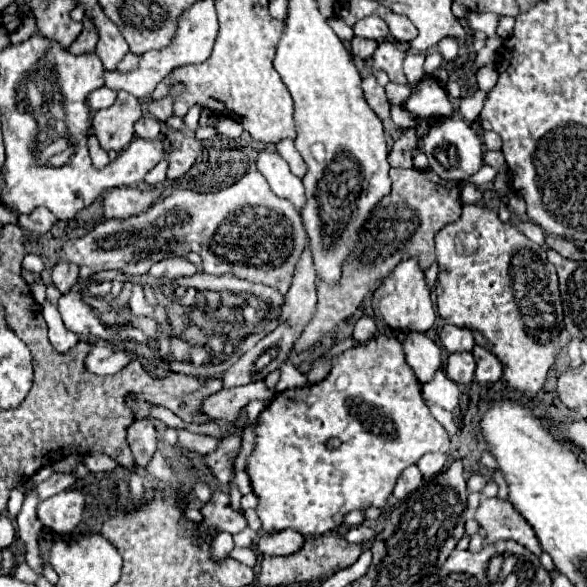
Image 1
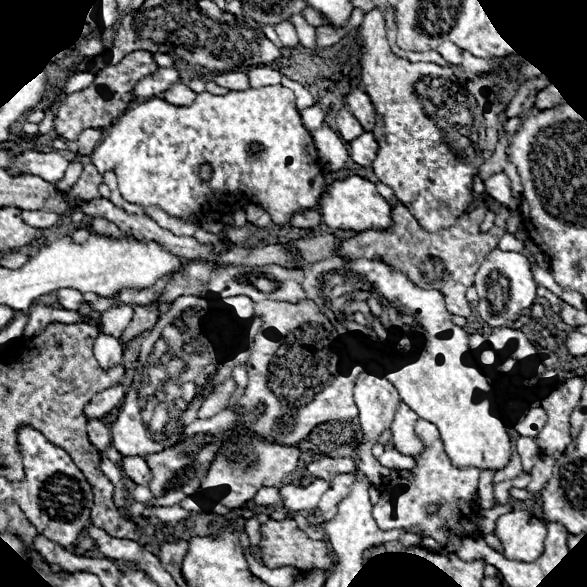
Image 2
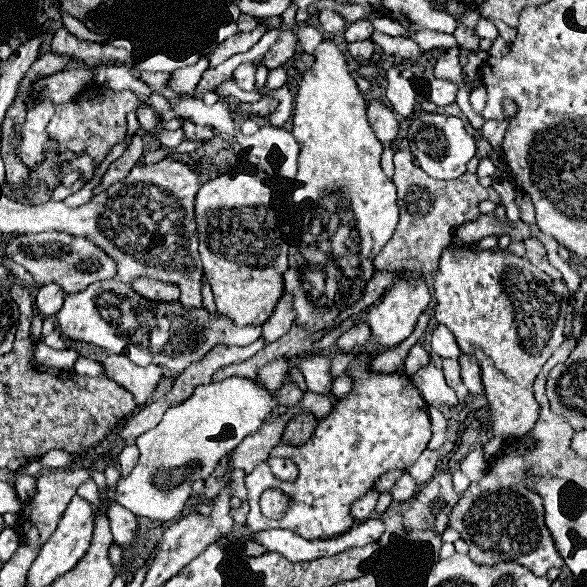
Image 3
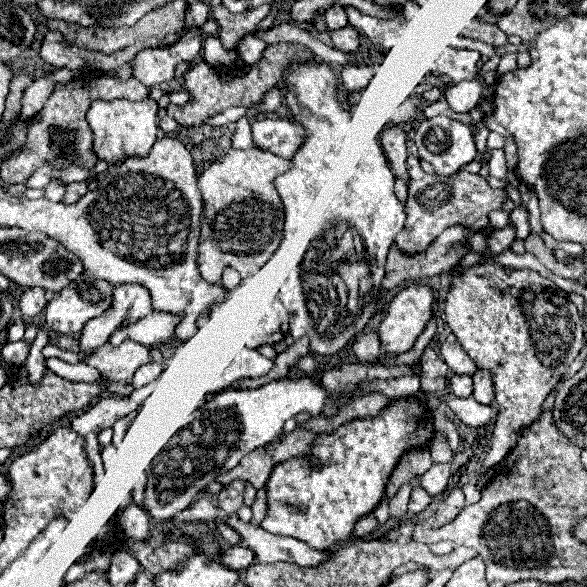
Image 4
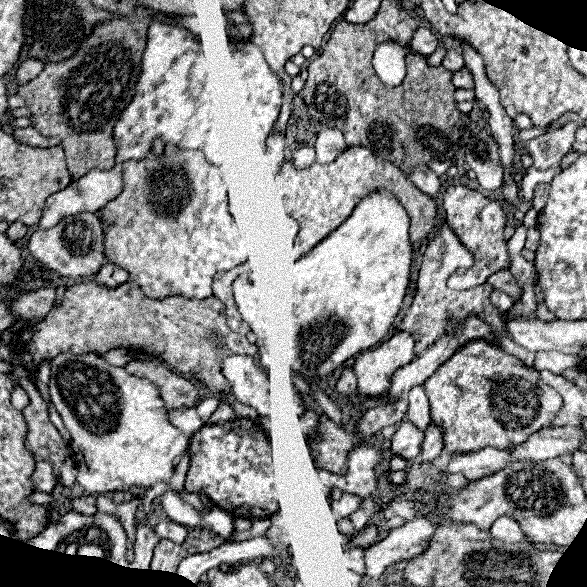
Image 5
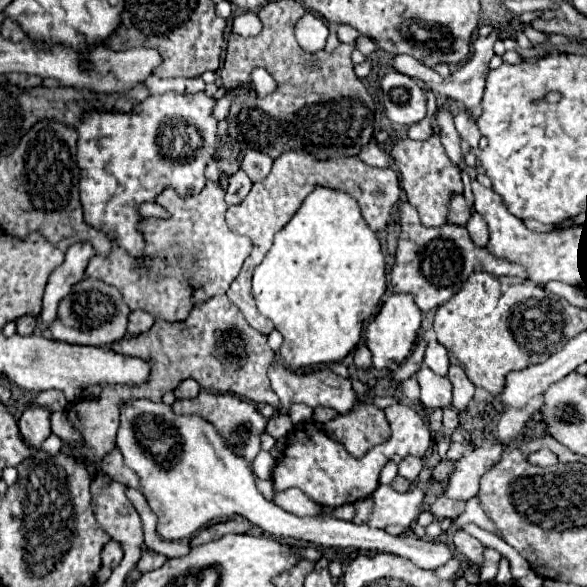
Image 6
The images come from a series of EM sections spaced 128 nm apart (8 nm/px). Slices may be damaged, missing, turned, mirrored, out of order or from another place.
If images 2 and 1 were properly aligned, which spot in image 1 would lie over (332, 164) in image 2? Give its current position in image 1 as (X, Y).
(415, 354)

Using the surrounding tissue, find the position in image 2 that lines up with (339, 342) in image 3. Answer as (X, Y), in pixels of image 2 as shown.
(289, 227)

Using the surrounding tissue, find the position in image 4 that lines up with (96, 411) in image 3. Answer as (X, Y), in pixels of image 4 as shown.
(83, 402)

